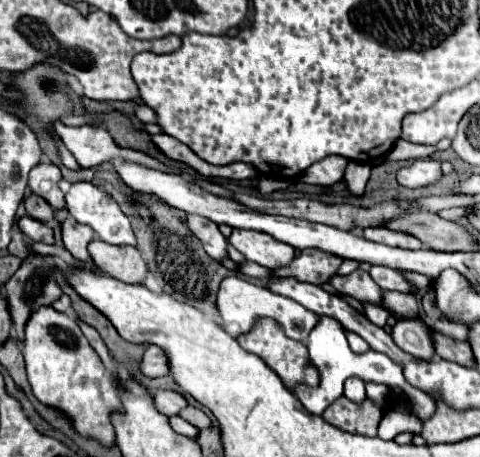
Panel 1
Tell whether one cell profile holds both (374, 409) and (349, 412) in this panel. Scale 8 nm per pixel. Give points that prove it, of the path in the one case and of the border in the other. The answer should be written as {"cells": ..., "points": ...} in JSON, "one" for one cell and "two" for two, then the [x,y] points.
{"cells":"one","points":[[361,415]]}

